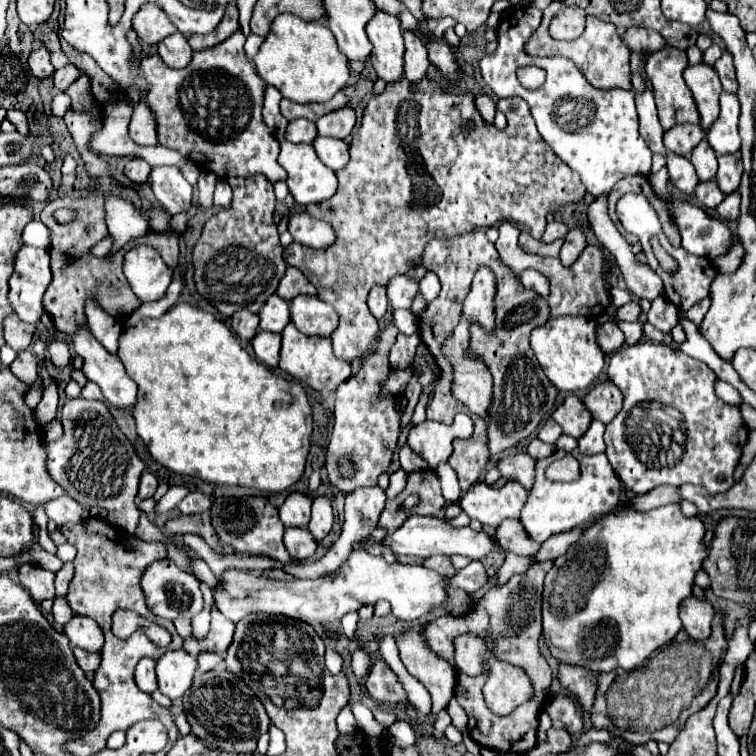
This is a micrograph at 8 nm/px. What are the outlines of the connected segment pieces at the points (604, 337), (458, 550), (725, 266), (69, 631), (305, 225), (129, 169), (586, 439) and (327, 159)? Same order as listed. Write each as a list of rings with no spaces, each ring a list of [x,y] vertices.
[[[603,323],[597,327],[597,343],[605,353],[615,353],[623,347],[623,333],[615,323]]]
[[[411,515],[401,529],[397,529],[393,535],[385,537],[381,541],[383,547],[393,549],[399,555],[419,555],[419,557],[433,557],[433,555],[463,555],[473,561],[483,559],[487,553],[503,551],[501,545],[491,539],[485,531],[473,531],[471,527],[453,527],[447,523],[443,515],[437,517],[423,517],[423,515]]]
[[[735,243],[733,249],[731,249],[725,257],[721,257],[719,261],[715,259],[717,271],[719,271],[719,273],[733,273],[735,269],[739,269],[739,263],[743,263],[743,255],[745,255],[743,245],[741,245],[741,243]]]
[[[73,615],[71,621],[65,623],[63,631],[69,637],[71,645],[81,647],[81,649],[91,651],[91,653],[99,653],[101,651],[103,631],[93,619],[87,619],[83,615]]]
[[[309,213],[293,215],[289,221],[289,233],[293,235],[295,243],[313,247],[313,249],[325,249],[335,241],[335,231],[329,223],[313,219]]]
[[[133,157],[127,165],[125,165],[125,175],[133,181],[133,183],[145,183],[147,181],[147,177],[149,177],[149,173],[151,173],[151,167],[149,167],[149,163],[145,163],[143,159],[139,159],[139,157]]]
[[[593,419],[591,425],[589,425],[589,429],[587,429],[587,433],[579,439],[579,451],[583,451],[585,455],[603,453],[605,451],[603,431],[605,431],[605,425],[599,423],[597,419]]]
[[[317,137],[313,141],[313,147],[319,155],[319,159],[331,167],[333,171],[339,171],[347,165],[349,161],[349,145],[341,139],[333,139],[333,137]]]

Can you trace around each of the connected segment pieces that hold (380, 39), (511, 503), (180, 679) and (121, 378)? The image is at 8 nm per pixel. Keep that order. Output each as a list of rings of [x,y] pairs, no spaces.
[[[377,11],[367,23],[367,37],[373,45],[371,63],[379,79],[387,85],[403,77],[403,29],[399,19]]]
[[[507,481],[503,489],[493,489],[487,483],[475,483],[463,497],[461,509],[471,517],[497,527],[503,519],[519,519],[519,511],[527,501],[527,491],[521,483]]]
[[[167,651],[155,665],[159,691],[169,699],[181,697],[193,681],[193,673],[197,669],[197,659],[191,657],[187,651]]]
[[[77,327],[71,333],[71,343],[77,355],[83,357],[83,373],[89,381],[95,381],[107,403],[121,409],[135,405],[137,385],[127,377],[119,357],[111,355],[87,327]]]

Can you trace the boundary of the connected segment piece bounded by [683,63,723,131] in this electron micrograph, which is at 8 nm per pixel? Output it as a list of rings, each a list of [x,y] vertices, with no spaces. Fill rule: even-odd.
[[[707,63],[689,65],[683,73],[687,87],[693,93],[693,99],[697,103],[697,109],[701,113],[701,125],[705,131],[719,115],[719,95],[721,95],[721,81],[717,77],[717,71]]]

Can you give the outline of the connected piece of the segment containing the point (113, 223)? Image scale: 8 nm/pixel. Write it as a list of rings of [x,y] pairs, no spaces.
[[[109,195],[105,199],[105,223],[113,239],[109,255],[115,255],[129,241],[135,241],[149,233],[149,225],[143,219],[141,211],[137,211],[133,203],[127,203],[119,195]]]

